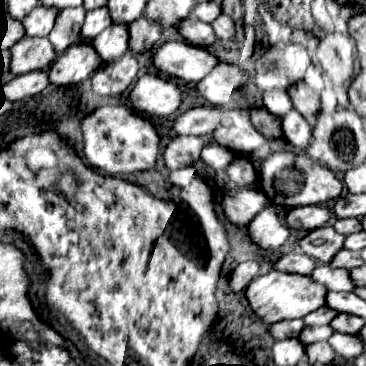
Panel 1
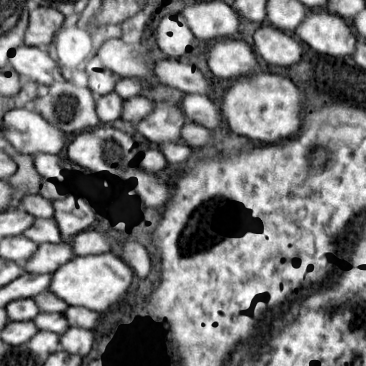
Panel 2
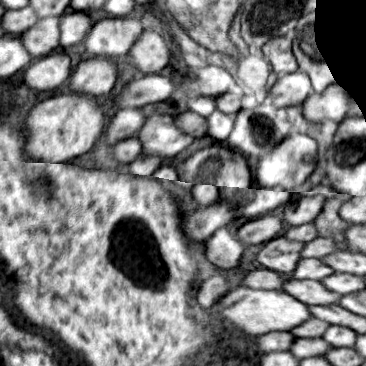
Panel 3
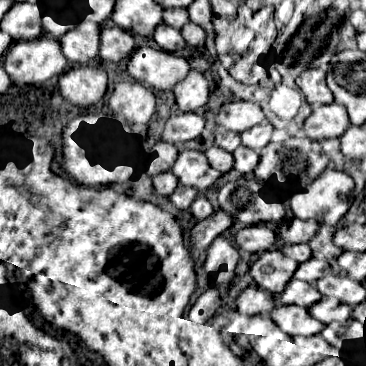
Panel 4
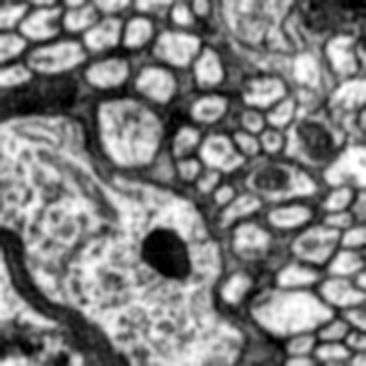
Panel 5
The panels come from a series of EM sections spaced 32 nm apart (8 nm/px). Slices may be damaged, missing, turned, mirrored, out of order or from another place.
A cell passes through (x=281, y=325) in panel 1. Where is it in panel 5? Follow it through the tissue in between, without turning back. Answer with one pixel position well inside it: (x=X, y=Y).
(x=300, y=346)

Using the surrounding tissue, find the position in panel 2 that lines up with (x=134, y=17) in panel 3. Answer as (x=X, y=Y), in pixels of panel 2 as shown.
(x=186, y=1)

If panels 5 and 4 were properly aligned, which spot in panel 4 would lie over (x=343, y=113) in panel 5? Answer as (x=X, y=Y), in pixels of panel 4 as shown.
(x=326, y=137)

